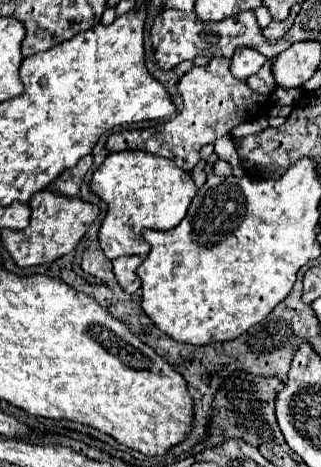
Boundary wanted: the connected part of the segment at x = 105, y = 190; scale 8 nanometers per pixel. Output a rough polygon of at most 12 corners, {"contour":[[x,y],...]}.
{"contour":[[147,151],[109,153],[89,191],[107,203],[107,259],[147,257],[143,229],[181,223],[189,173]]}

